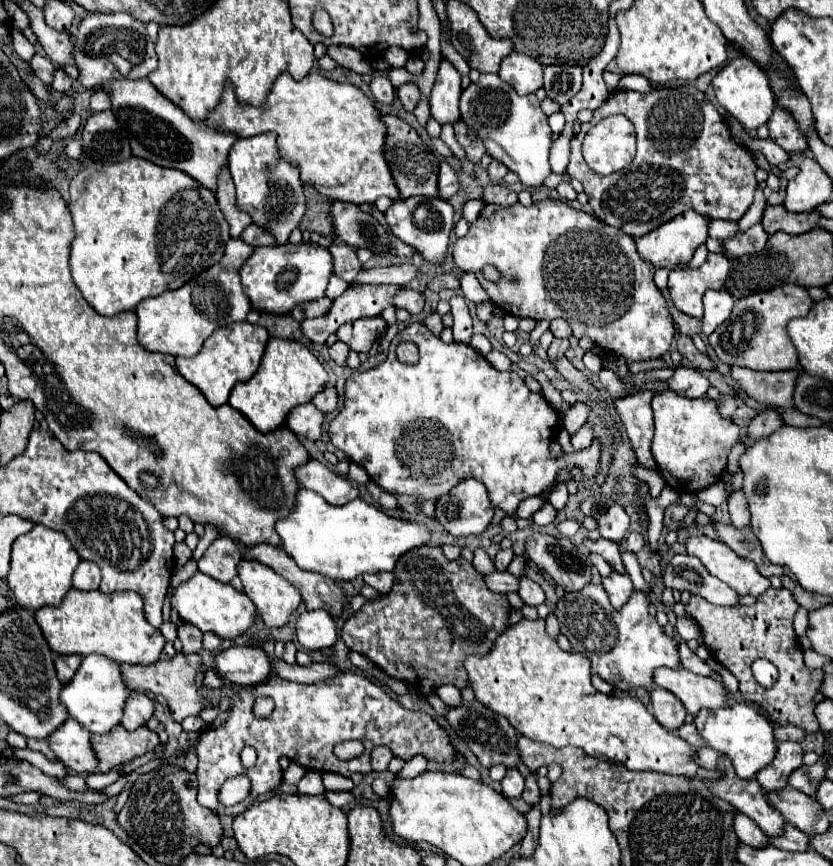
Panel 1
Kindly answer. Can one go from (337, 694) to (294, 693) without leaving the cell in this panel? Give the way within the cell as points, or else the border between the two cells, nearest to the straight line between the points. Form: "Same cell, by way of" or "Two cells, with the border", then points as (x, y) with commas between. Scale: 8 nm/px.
Same cell, by way of (314, 705)

